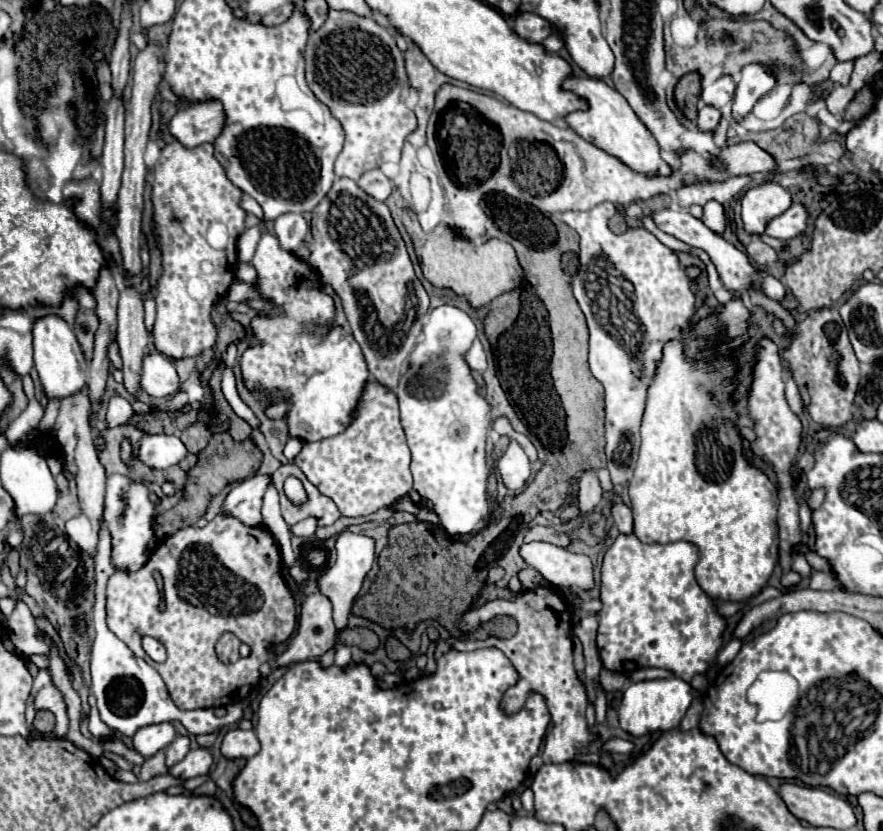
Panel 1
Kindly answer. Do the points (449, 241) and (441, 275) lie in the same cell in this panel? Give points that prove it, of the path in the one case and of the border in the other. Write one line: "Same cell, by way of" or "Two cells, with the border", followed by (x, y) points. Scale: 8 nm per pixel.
Same cell, by way of (445, 258)

